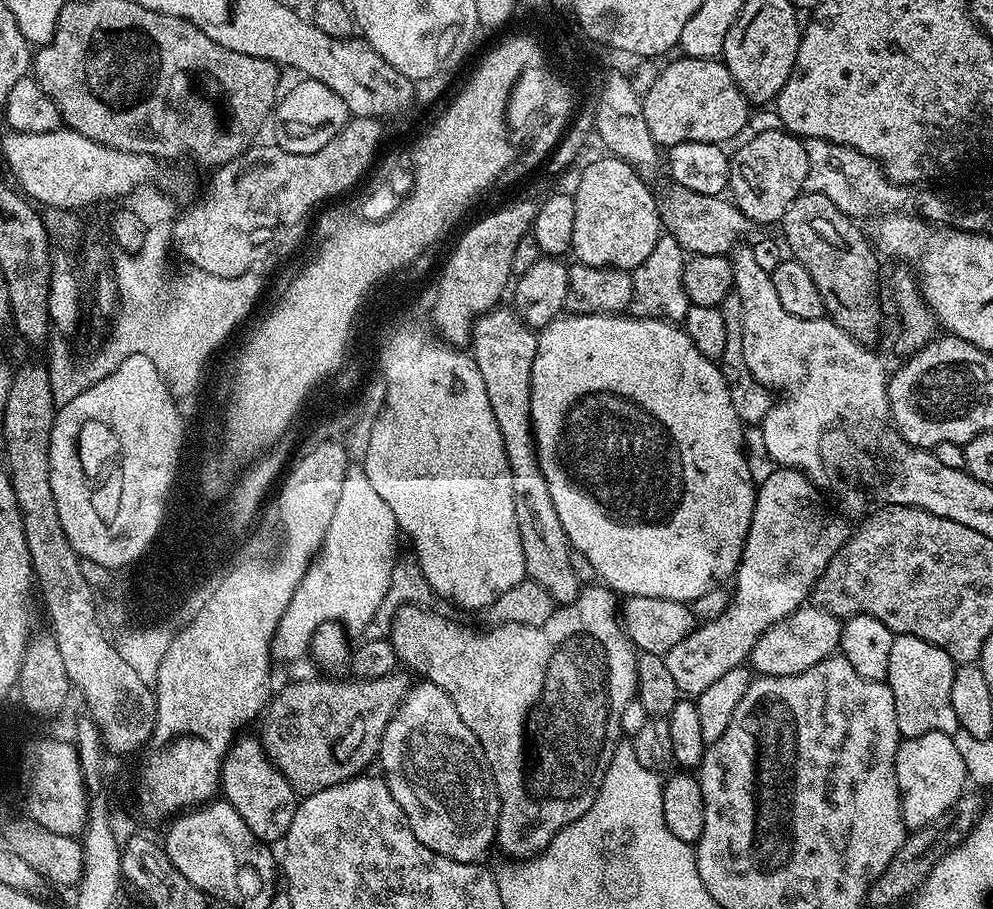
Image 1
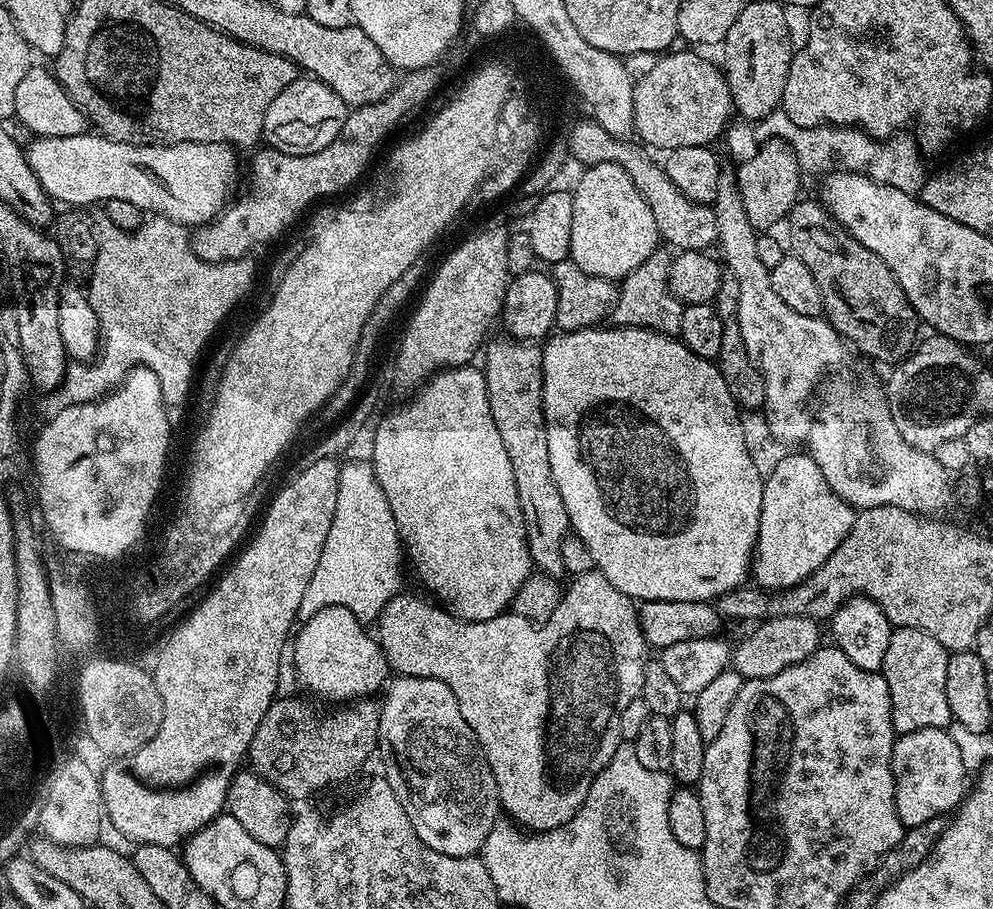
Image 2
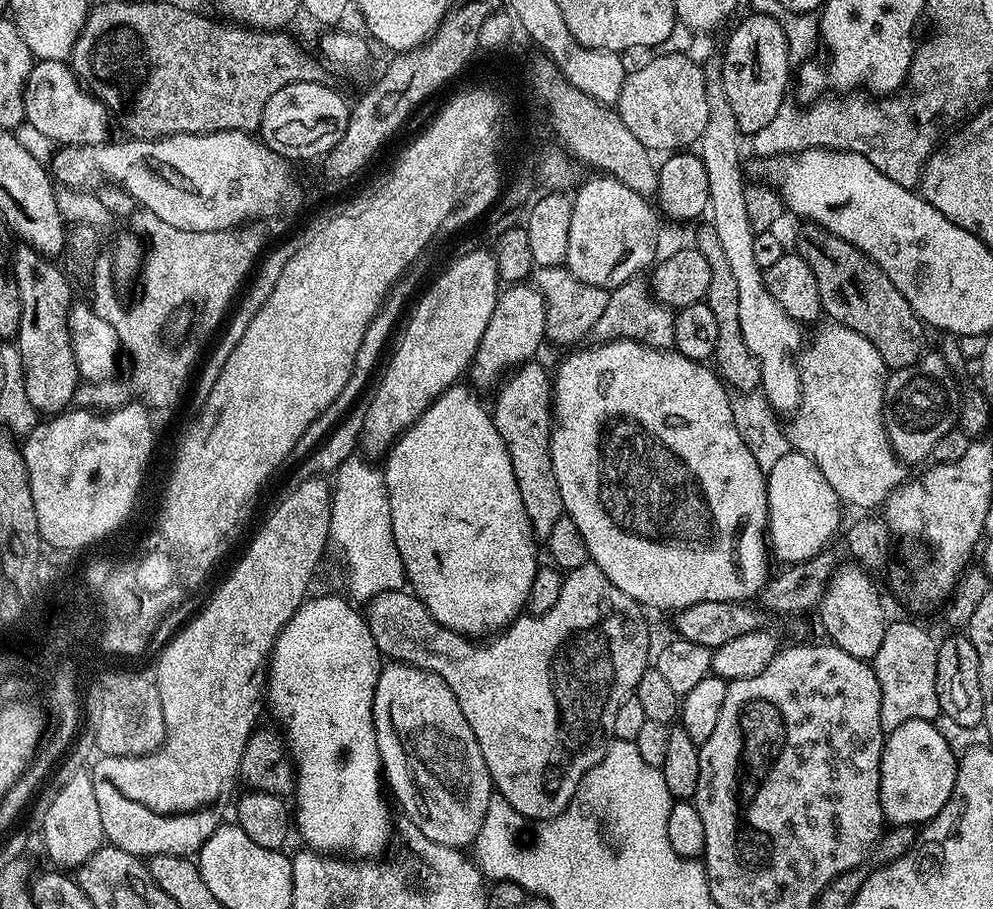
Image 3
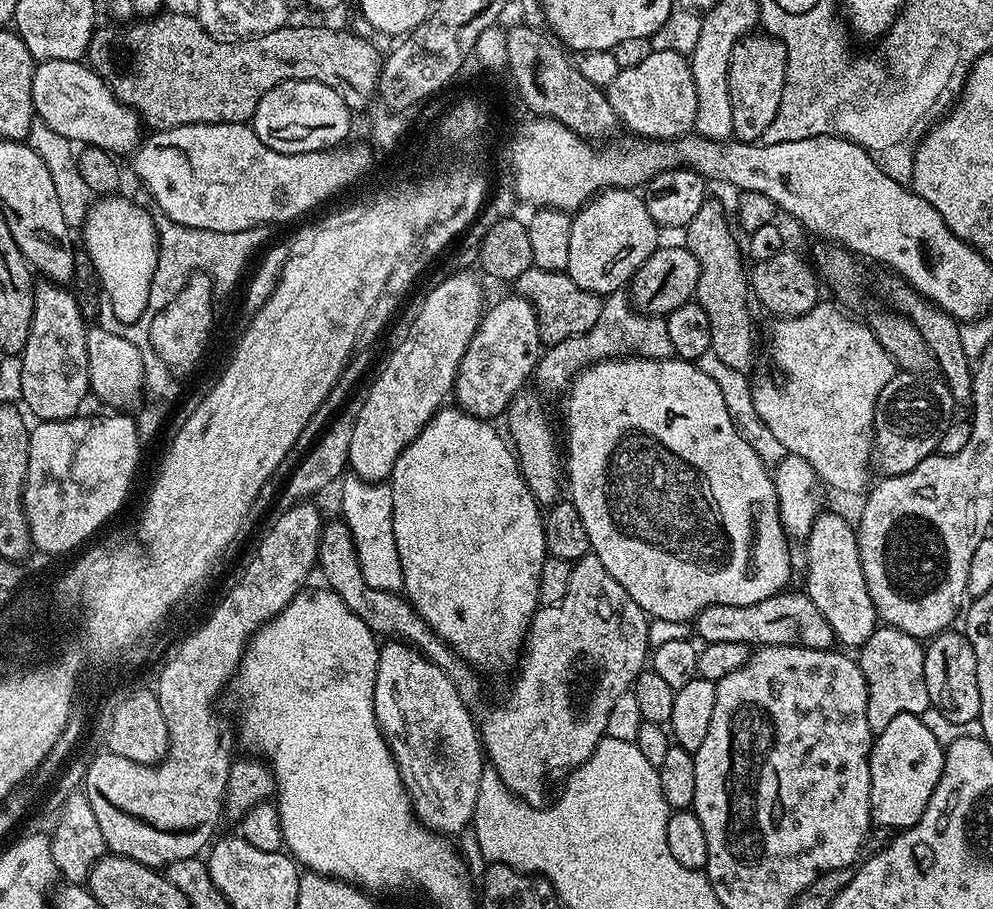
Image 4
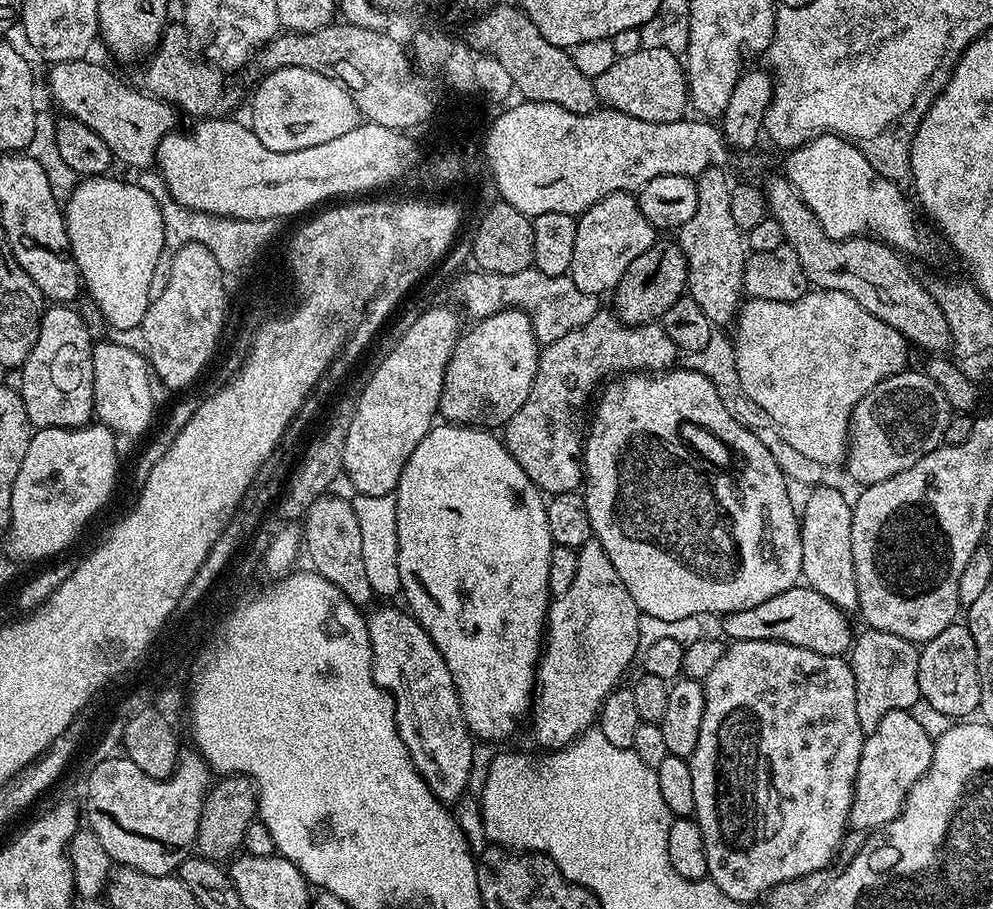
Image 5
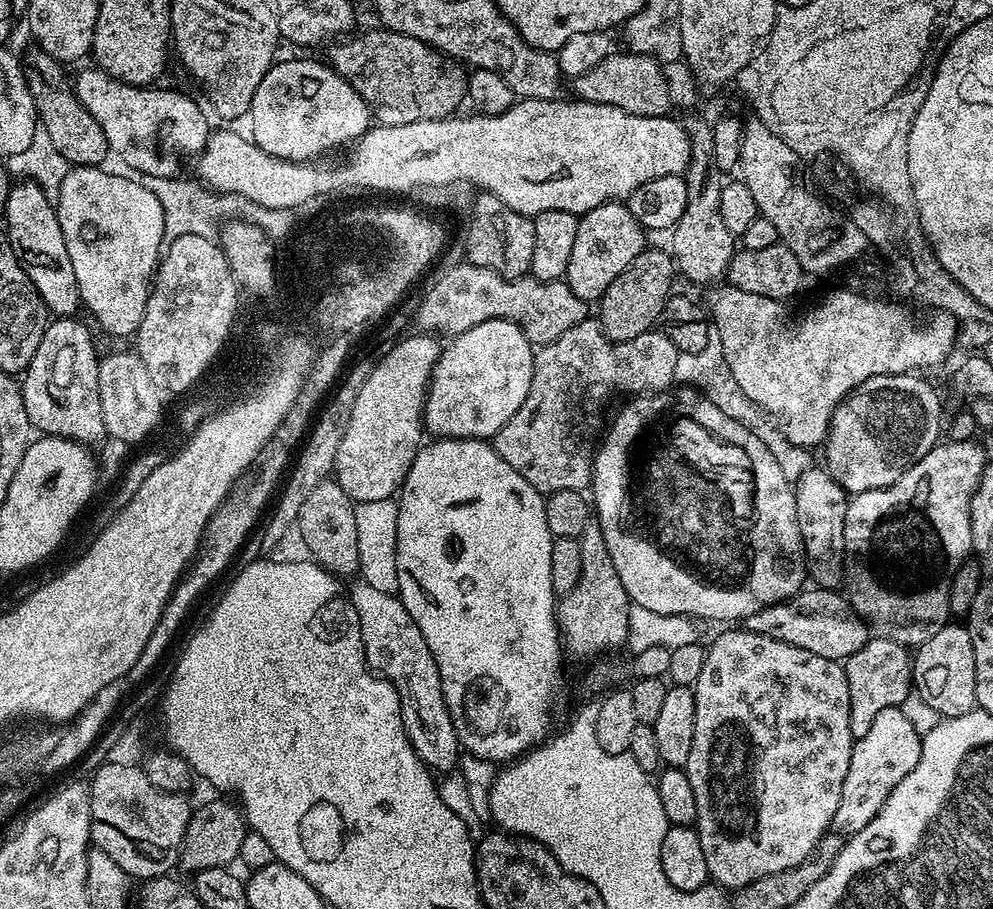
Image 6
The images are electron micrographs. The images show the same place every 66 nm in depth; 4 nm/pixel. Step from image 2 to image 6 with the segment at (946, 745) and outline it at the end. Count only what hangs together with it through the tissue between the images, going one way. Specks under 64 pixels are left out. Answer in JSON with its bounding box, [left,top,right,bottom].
[830,707,922,838]

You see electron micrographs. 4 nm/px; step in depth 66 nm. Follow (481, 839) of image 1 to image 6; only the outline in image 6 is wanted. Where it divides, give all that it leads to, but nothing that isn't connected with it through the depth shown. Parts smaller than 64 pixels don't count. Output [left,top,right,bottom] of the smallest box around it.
[350,578,462,770]

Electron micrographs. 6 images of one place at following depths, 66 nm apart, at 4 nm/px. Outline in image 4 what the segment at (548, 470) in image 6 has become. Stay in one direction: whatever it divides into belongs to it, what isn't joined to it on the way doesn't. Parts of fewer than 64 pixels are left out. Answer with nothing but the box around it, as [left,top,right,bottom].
[534,290,674,393]

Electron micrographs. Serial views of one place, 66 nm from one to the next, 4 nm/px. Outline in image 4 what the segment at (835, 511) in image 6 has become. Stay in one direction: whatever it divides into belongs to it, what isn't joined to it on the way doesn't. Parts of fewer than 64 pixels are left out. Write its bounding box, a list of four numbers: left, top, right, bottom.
[806,510,878,650]

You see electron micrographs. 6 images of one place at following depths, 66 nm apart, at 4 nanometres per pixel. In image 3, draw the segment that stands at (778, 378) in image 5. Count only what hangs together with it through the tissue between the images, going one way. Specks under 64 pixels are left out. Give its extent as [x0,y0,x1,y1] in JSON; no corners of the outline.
[786,322,906,510]

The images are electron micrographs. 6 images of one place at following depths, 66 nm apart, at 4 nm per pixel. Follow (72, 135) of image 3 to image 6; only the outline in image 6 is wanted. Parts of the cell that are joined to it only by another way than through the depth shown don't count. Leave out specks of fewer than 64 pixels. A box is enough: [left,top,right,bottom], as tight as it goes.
[74,67,210,177]

